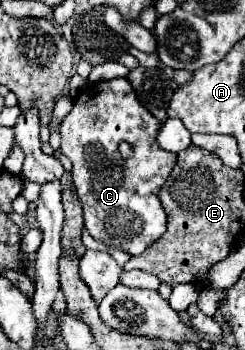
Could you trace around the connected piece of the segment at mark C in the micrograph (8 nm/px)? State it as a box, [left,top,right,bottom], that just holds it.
[60,78,176,256]

